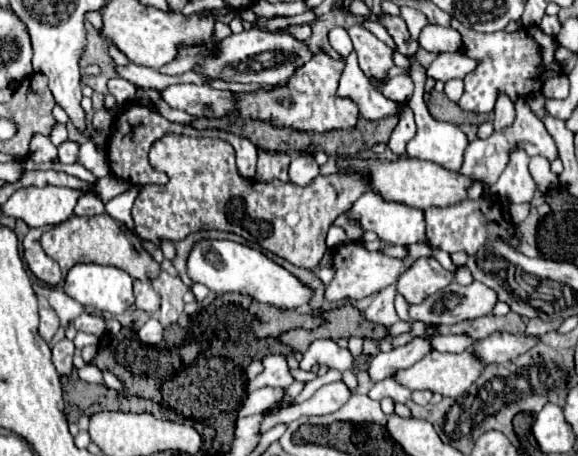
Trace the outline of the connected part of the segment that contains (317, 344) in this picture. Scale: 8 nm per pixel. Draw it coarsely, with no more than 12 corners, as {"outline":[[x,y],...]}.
{"outline":[[315,340],[299,368],[327,364],[335,370],[367,370],[369,356],[353,356],[333,340]]}

